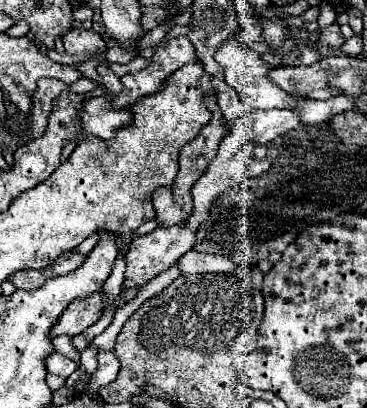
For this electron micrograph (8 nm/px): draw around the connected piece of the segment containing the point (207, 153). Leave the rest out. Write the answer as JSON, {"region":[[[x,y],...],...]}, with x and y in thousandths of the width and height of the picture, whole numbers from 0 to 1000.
{"region":[[[556,238],[556,257],[567,262],[567,272],[578,277],[578,292],[567,297],[561,311],[550,311],[550,321],[540,326],[534,341],[523,341],[512,355],[496,360],[490,370],[490,419],[474,439],[474,453],[469,453],[469,493],[490,507],[490,517],[447,517],[441,527],[447,532],[425,532],[431,537],[431,556],[469,556],[469,551],[501,551],[512,542],[512,527],[523,527],[523,478],[518,478],[518,463],[523,453],[540,444],[540,434],[561,419],[567,400],[589,385],[594,375],[594,355],[599,355],[599,341],[621,326],[621,311],[610,306],[610,287],[589,257],[589,238]]]}

